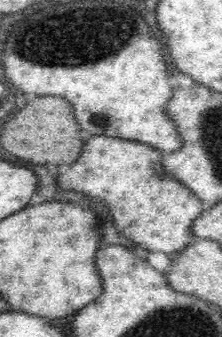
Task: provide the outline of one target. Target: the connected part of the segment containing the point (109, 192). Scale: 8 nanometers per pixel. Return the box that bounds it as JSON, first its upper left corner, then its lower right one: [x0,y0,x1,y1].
[61,137,204,257]

